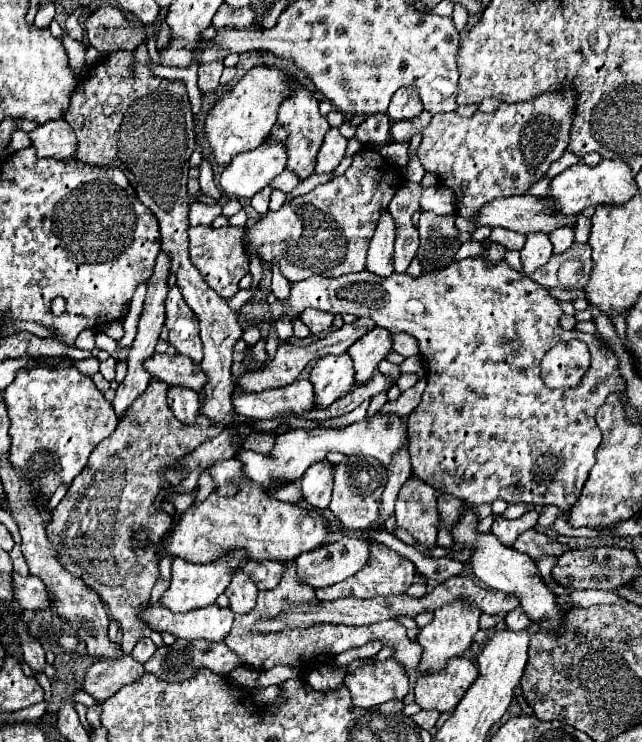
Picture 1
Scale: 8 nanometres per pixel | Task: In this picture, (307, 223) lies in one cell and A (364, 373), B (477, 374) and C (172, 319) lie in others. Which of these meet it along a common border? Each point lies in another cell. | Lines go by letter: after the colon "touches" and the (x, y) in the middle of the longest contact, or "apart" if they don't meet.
A: apart
B: touches (328, 277)
C: apart

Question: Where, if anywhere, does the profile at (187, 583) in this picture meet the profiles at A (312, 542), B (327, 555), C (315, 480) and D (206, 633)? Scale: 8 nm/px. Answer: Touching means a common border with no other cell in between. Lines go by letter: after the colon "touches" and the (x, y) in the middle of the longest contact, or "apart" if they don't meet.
A: touches (210, 562)
B: apart
C: apart
D: touches (186, 611)

